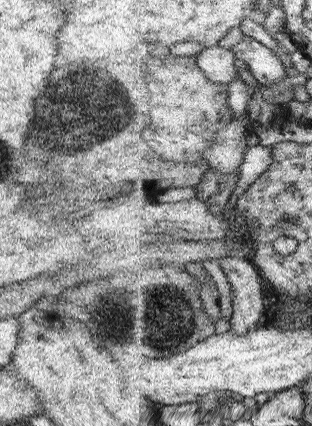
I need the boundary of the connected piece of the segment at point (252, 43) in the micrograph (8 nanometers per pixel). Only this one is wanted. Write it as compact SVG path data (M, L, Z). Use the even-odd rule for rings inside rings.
M246 36L242 43L233 46L237 58L247 63L252 74L262 85L277 83L288 76L284 57L276 53L256 38Z

